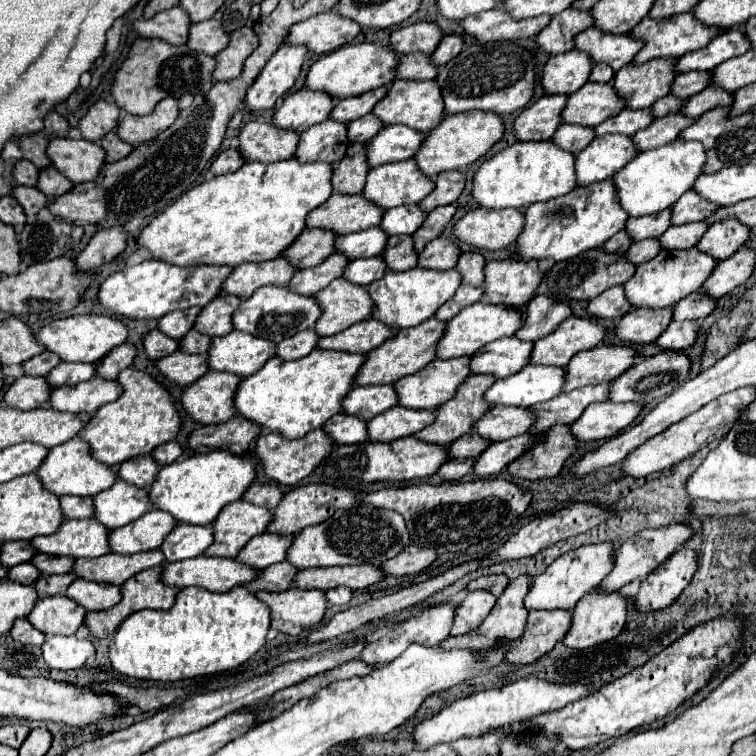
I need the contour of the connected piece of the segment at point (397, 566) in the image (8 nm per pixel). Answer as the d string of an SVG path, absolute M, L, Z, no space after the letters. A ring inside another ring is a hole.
M410 544L398 556L386 560L380 568L386 576L406 576L406 574L422 572L434 560L436 560L436 552L432 552L430 548L420 548Z

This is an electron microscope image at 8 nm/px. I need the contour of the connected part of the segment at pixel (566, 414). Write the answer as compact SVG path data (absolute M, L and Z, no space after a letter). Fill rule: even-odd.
M596 384L596 386L576 388L544 404L532 406L530 412L536 414L536 422L530 428L530 432L542 432L552 424L572 424L572 420L578 420L588 404L604 402L606 396L608 396L608 384Z

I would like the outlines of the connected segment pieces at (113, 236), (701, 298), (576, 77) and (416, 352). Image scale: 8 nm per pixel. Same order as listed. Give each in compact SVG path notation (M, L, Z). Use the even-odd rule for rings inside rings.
M102 228L98 230L88 246L78 254L76 258L76 268L80 272L92 272L96 268L100 268L102 264L114 260L120 252L124 252L126 248L126 238L128 234L124 232L124 228Z
M692 292L672 306L672 320L698 320L708 316L716 306L716 300L704 296L704 292Z
M570 50L560 56L550 56L544 64L540 86L546 94L572 94L584 82L588 82L592 70L592 60L576 50Z
M428 318L414 328L398 330L396 336L392 336L390 340L380 344L376 350L370 350L366 354L366 360L354 378L354 386L394 384L402 376L408 376L416 370L422 370L434 358L432 352L436 352L436 340L440 340L440 332L444 332L444 322L440 322L436 318Z

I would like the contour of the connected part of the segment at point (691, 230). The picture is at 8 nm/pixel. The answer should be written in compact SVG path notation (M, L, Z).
M690 222L690 224L682 224L682 226L670 226L664 236L658 238L660 246L664 250L684 250L684 248L692 248L696 246L696 240L700 240L700 236L706 232L708 224L704 222Z

